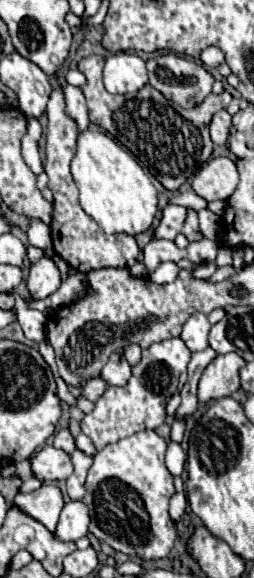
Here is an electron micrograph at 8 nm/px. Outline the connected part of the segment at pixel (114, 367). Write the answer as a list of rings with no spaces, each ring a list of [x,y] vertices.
[[[111,354],[101,376],[105,376],[107,380],[111,378],[109,382],[115,384],[115,386],[125,386],[127,380],[129,380],[129,372],[131,372],[131,366],[127,364],[127,360],[121,354]]]

